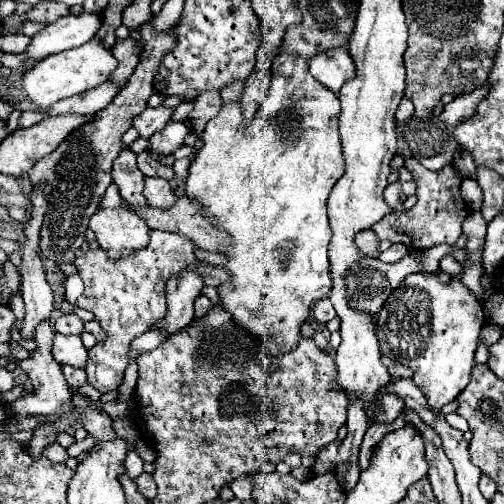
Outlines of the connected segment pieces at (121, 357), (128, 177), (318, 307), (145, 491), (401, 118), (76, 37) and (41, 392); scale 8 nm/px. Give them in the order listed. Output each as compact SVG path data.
M151 230L149 234L149 246L141 252L135 252L133 256L127 256L127 260L109 260L109 256L105 256L101 250L89 250L85 256L75 260L75 266L79 268L85 282L85 292L79 296L77 306L91 310L107 334L105 342L99 342L89 350L89 360L85 366L87 384L97 388L101 394L117 390L123 382L123 374L129 364L127 352L133 338L147 332L157 322L157 318L165 316L165 280L195 260L195 244L189 238L163 230Z
M123 146L117 160L113 162L113 170L111 170L113 182L119 186L121 198L135 204L135 206L143 206L147 204L143 198L143 174L139 172L137 164L135 164L135 154L131 152L129 146Z
M323 298L323 300L319 300L319 302L315 304L313 314L315 314L315 320L321 322L321 324L327 324L329 320L335 318L335 310L333 310L333 306L331 306L331 302L329 302L327 298Z
M141 474L139 478L135 478L135 484L137 484L137 490L147 498L147 500L153 500L153 496L157 494L157 486L155 486L155 480L151 474Z
M405 96L405 98L401 100L401 104L399 104L399 110L397 110L395 118L397 118L397 122L405 122L405 120L409 120L411 116L413 116L413 102Z
M81 12L77 16L67 14L61 20L49 24L43 32L31 38L27 54L31 60L43 60L53 52L63 52L89 42L103 24L103 16L97 12Z
M43 320L35 326L35 334L33 334L33 340L37 344L37 348L31 352L31 356L27 360L21 360L19 366L21 370L29 376L29 382L33 384L33 394L25 394L21 398L17 398L11 406L15 410L15 414L19 416L35 416L35 414L41 414L41 416L47 416L47 414L53 414L59 404L71 400L71 392L69 392L69 386L61 374L61 366L57 364L57 360L51 356L51 342L53 342L53 336L55 332L51 330L49 326L49 320Z

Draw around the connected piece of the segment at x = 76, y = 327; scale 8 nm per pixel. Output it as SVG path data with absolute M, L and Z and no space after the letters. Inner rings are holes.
M63 314L55 320L53 328L61 334L83 334L83 320L75 314Z

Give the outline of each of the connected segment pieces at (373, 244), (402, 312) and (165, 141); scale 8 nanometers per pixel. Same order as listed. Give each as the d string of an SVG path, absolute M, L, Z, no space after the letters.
M361 230L355 236L355 244L357 244L357 248L363 256L373 256L375 258L379 254L379 240L377 240L377 236L373 236L371 230Z
M435 274L407 276L377 314L381 354L413 370L413 382L427 396L427 404L435 414L453 402L469 384L481 326L481 304L457 276L453 276L447 286L437 282Z
M169 122L161 132L149 138L149 150L155 156L173 154L183 144L183 138L187 134L189 134L189 128L183 122Z

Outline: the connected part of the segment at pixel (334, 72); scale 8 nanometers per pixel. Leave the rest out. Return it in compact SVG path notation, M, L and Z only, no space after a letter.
M347 44L325 50L313 58L309 58L307 66L309 66L309 72L313 74L313 78L319 80L325 88L329 88L335 94L341 90L345 80L353 78L353 72L355 72L355 64L353 64Z

